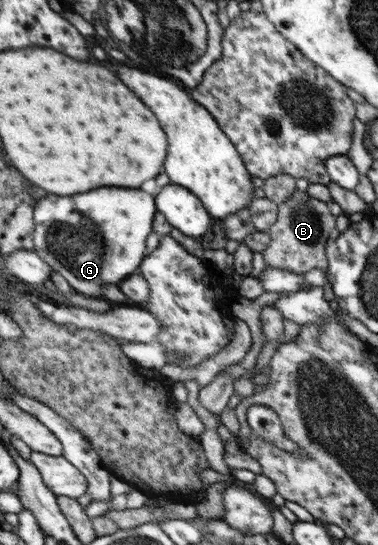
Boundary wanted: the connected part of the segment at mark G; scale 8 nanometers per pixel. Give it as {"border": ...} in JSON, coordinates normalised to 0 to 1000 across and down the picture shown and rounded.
{"border":[[[270,343],[259,350],[233,350],[217,358],[138,358],[98,367],[101,394],[87,407],[101,409],[101,431],[87,431],[101,446],[93,461],[122,479],[140,499],[175,510],[196,536],[230,543],[267,545],[267,530],[286,521],[315,521],[370,495],[370,483],[386,472],[386,435],[402,428],[402,402],[410,402],[413,378],[402,358],[365,347],[323,343]]]}

